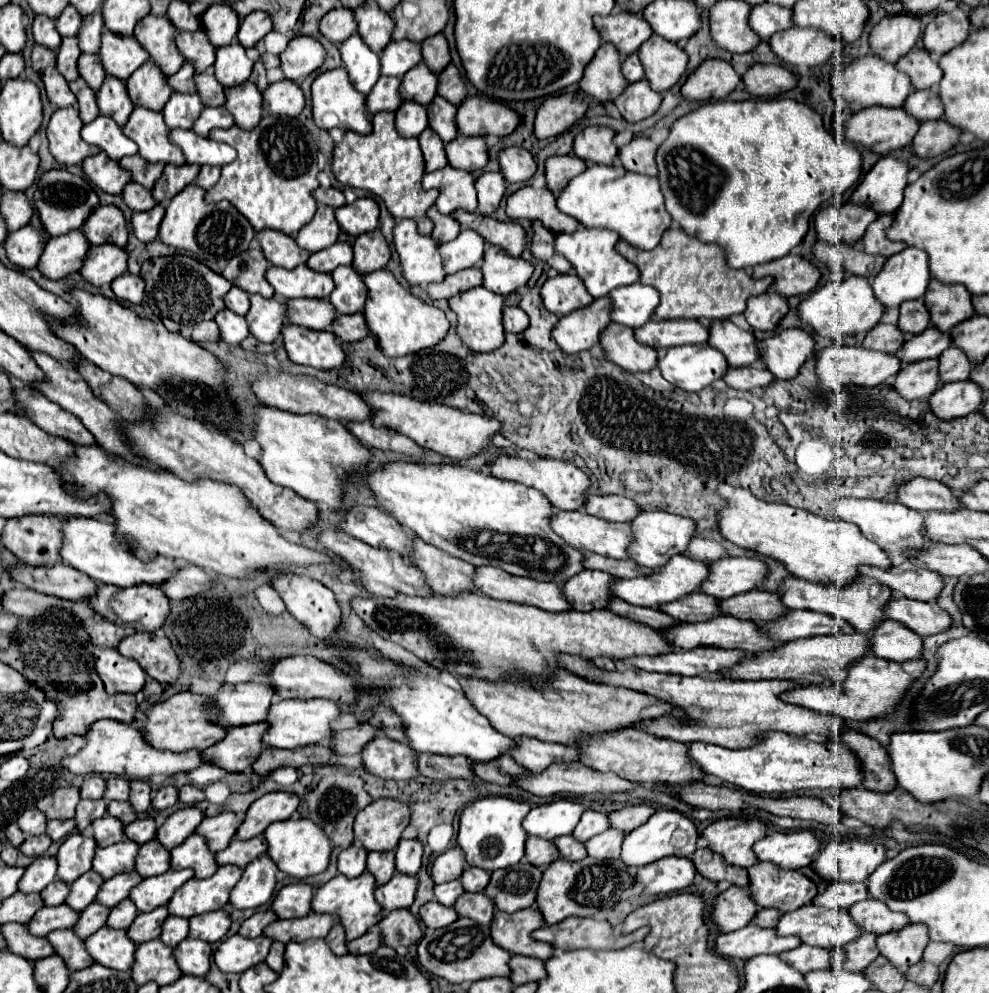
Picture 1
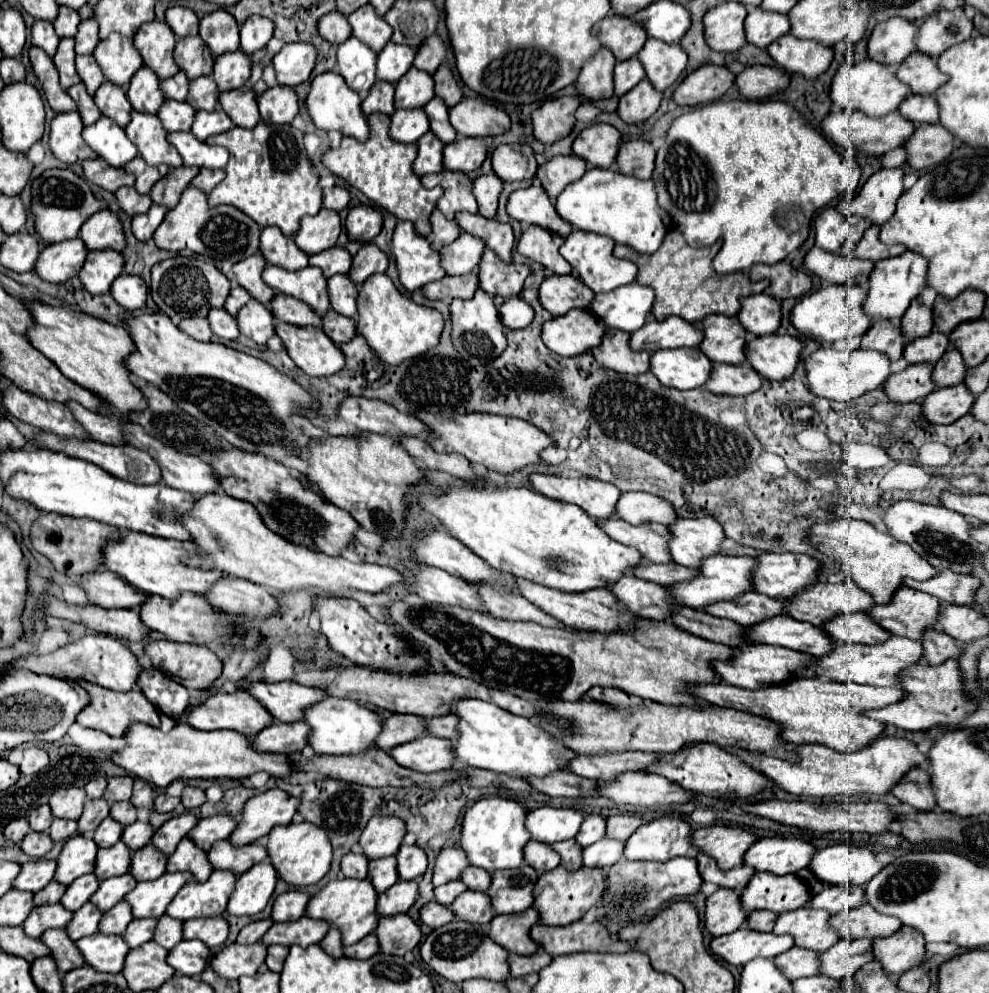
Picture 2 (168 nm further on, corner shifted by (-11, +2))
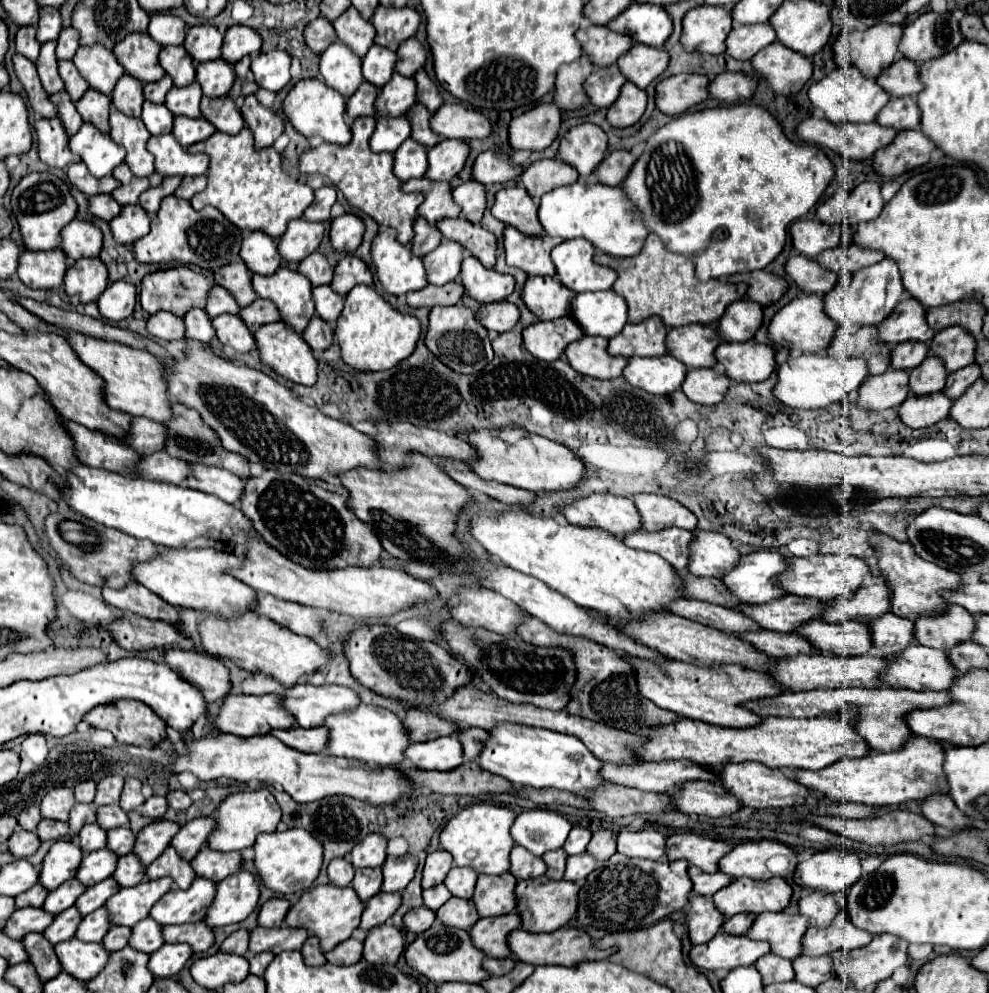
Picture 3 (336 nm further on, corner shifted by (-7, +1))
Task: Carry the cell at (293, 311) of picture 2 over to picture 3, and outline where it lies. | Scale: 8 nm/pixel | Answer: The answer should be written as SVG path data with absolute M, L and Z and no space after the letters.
M255 299L251 305L243 307L239 317L247 323L247 327L253 329L253 325L261 327L261 325L267 325L267 323L275 323L275 321L281 321L279 319L279 311L275 311L275 305L269 303L267 299Z

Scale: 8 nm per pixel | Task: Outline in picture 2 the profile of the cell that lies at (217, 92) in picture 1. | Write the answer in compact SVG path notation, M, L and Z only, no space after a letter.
M201 76L197 80L191 80L187 102L195 110L207 110L207 112L217 110L219 108L219 90L215 86L215 80L211 76Z

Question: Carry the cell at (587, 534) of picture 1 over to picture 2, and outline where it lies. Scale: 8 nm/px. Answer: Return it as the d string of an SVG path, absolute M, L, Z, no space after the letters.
M609 518L607 522L599 520L599 526L617 542L637 548L645 560L657 564L669 564L669 540L671 532L665 524L639 524L633 526L621 518Z

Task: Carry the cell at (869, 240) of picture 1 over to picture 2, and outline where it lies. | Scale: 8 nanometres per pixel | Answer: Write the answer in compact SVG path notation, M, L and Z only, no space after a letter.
M871 226L861 242L855 246L853 250L853 258L859 258L859 260L871 260L871 262L877 262L877 260L883 260L883 258L891 258L891 256L899 256L903 254L905 248L899 246L899 244L893 244L893 246L887 246L879 240L879 226Z

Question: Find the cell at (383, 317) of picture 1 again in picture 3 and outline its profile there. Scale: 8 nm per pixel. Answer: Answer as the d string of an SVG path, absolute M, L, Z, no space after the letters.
M357 285L345 297L345 307L335 325L335 337L347 365L357 371L385 371L415 351L421 337L421 323L417 317L393 309L373 285Z

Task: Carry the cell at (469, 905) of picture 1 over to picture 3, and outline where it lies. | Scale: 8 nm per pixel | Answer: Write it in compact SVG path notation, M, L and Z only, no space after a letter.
M451 897L443 907L437 909L437 919L443 921L447 927L469 931L479 921L479 913L475 911L475 903L471 903L471 899Z

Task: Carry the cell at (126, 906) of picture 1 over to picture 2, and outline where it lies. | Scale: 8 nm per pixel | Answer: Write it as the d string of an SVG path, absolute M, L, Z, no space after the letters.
M119 902L111 910L103 912L103 916L99 920L99 932L101 934L123 934L123 930L127 928L127 924L131 920L133 920L133 916L131 916L127 902Z

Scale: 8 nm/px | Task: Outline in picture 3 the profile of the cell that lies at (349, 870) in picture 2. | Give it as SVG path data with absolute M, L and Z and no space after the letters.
M339 857L339 859L333 859L333 861L329 863L327 873L329 873L329 879L331 879L333 885L337 885L337 887L347 887L347 885L351 883L351 879L353 879L355 869L351 867L351 863L349 863L347 859Z

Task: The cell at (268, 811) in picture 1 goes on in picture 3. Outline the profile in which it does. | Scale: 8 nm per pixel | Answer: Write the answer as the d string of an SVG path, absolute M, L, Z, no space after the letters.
M269 789L229 795L217 811L217 829L209 835L207 841L207 845L215 851L241 851L245 847L251 847L259 833L273 833L281 821L281 809Z

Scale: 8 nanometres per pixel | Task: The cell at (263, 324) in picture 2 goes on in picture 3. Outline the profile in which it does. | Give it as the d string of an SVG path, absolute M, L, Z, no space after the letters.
M219 315L213 319L213 327L223 345L239 353L255 349L255 335L247 325L243 325L243 319L239 319L239 315Z

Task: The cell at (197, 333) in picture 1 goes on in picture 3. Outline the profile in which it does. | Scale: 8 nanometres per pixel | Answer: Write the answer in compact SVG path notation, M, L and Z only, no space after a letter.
M159 311L147 319L147 331L155 339L163 341L175 341L185 337L185 327L183 327L183 317L171 315L167 311Z

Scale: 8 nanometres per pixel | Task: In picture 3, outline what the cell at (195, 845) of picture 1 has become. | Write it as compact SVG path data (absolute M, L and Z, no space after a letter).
M167 847L163 855L147 867L147 879L161 879L161 877L173 877L179 889L189 889L197 875L189 861L181 859L173 847Z

